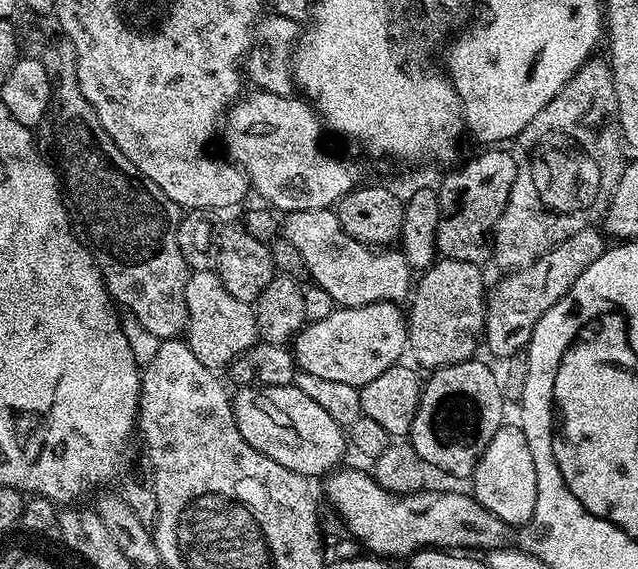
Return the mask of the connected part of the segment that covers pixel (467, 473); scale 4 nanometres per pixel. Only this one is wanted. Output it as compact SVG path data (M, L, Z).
M477 360L457 362L432 370L428 374L419 399L419 411L415 411L413 430L408 435L408 440L415 447L417 454L425 460L426 465L436 472L438 469L439 472L446 473L449 477L472 478L487 443L491 443L495 431L499 431L499 427L506 420L507 403L499 395L499 386L495 383L493 370L488 364L484 365Z

